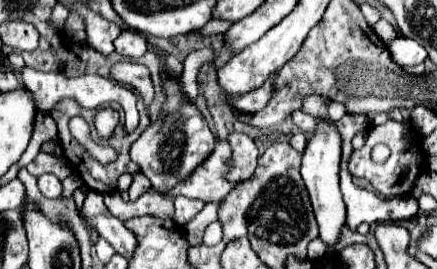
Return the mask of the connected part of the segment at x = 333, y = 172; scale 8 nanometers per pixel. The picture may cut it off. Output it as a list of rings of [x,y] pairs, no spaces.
[[[324,117],[322,127],[318,127],[318,131],[314,131],[314,135],[308,137],[304,157],[301,160],[300,174],[314,207],[316,221],[320,225],[320,237],[324,243],[328,243],[328,253],[334,253],[334,245],[346,221],[346,205],[340,193],[340,159],[342,159],[342,137],[338,135],[338,131],[334,131],[334,121]]]

